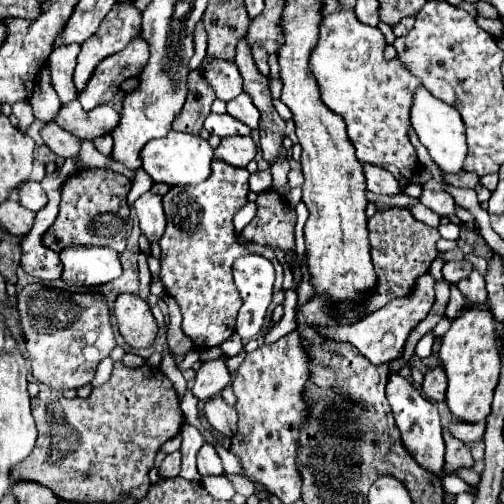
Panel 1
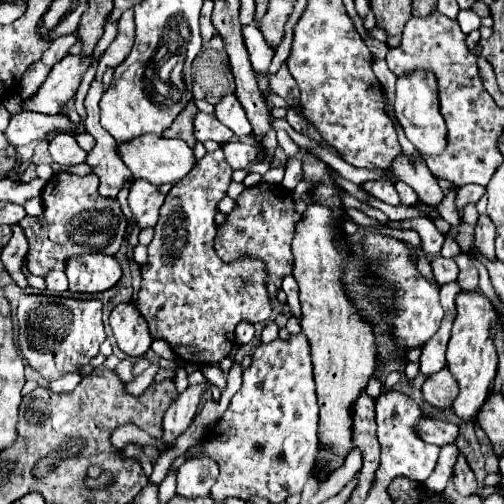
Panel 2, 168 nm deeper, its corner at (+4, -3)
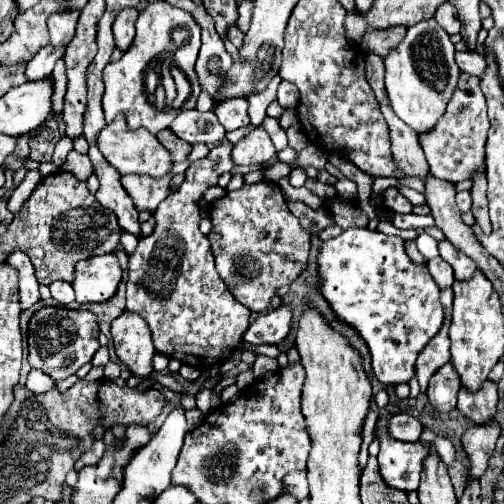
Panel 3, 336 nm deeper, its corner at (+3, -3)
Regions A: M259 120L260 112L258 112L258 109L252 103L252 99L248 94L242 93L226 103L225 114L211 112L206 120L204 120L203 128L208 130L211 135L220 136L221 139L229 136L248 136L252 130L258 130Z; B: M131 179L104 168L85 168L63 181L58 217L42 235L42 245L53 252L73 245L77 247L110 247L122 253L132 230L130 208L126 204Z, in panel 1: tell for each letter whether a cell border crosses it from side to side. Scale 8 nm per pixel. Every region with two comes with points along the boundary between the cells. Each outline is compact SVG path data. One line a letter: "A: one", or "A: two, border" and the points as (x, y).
A: two, border (226, 113), (242, 121), (251, 130)
B: one

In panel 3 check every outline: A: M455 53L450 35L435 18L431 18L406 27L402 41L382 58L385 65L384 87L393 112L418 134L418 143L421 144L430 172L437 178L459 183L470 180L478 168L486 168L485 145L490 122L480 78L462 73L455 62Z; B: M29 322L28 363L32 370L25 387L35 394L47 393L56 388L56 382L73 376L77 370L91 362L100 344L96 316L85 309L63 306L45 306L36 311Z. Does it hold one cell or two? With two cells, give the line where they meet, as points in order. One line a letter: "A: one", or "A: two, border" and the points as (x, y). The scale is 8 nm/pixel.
A: two, border (461, 72), (456, 82), (455, 90), (446, 104), (444, 112), (428, 130), (418, 134)
B: two, border (32, 369), (39, 369), (56, 381)

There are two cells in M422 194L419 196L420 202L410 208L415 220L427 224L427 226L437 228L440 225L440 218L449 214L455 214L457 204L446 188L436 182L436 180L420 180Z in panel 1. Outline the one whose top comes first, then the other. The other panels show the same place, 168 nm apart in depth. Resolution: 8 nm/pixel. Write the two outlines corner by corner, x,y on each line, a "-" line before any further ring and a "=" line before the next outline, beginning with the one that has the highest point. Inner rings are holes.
422,179
420,183
422,187
422,194
419,196
420,203
441,217
455,214
457,204
454,198
448,194
449,192
446,192
446,188
442,184
439,184
434,179
428,181
=
420,202
412,206
409,211
411,211
415,220
419,220
423,224
427,224
427,226
437,228
440,225
441,216
436,215
436,212
433,212
433,210

